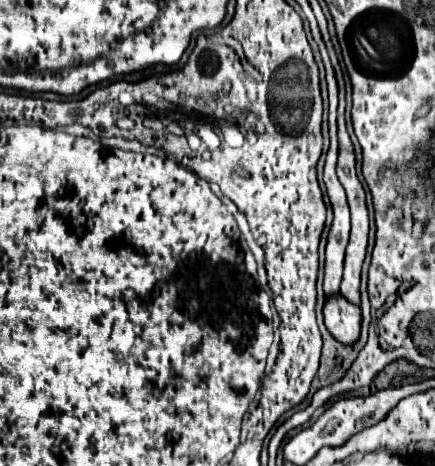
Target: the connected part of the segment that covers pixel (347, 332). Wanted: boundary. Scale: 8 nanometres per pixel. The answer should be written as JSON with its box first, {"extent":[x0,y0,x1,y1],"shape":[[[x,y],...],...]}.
{"extent":[323,296,361,344],"shape":[[[335,296],[333,300],[327,300],[323,308],[323,316],[327,330],[341,344],[355,344],[359,340],[361,310],[353,308],[353,304],[349,304],[343,296]]]}

